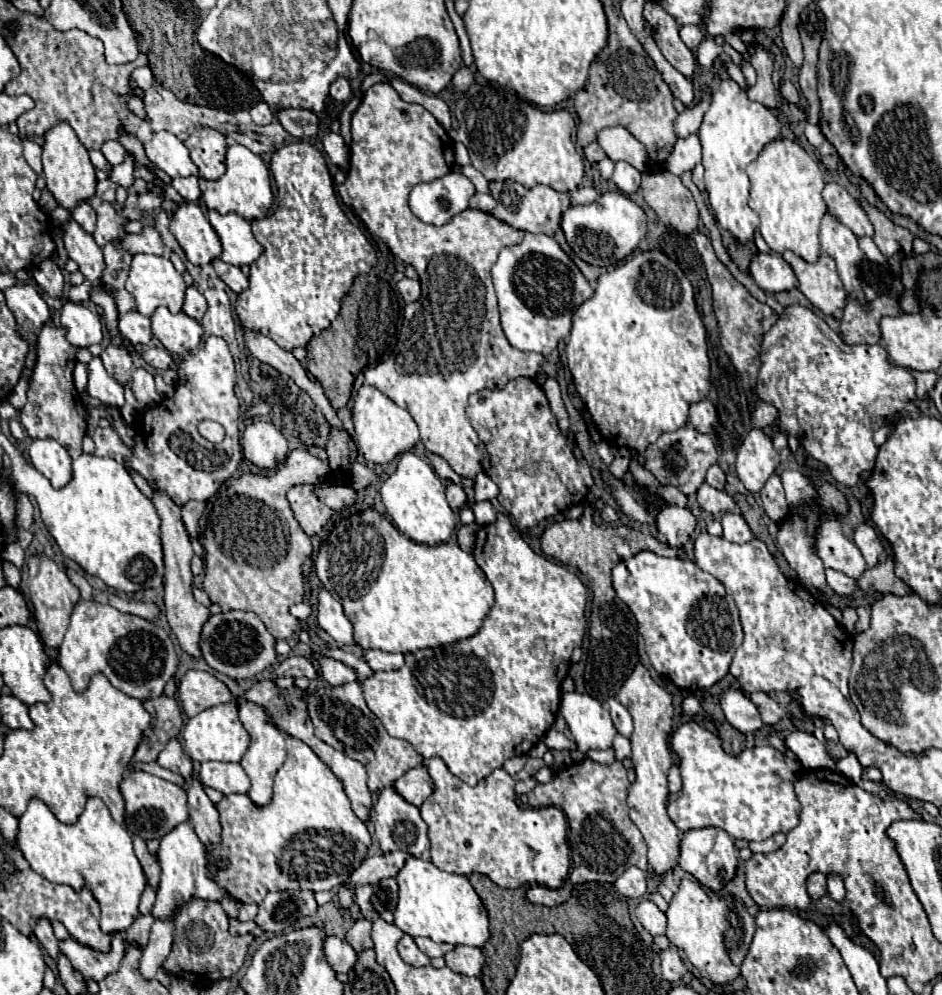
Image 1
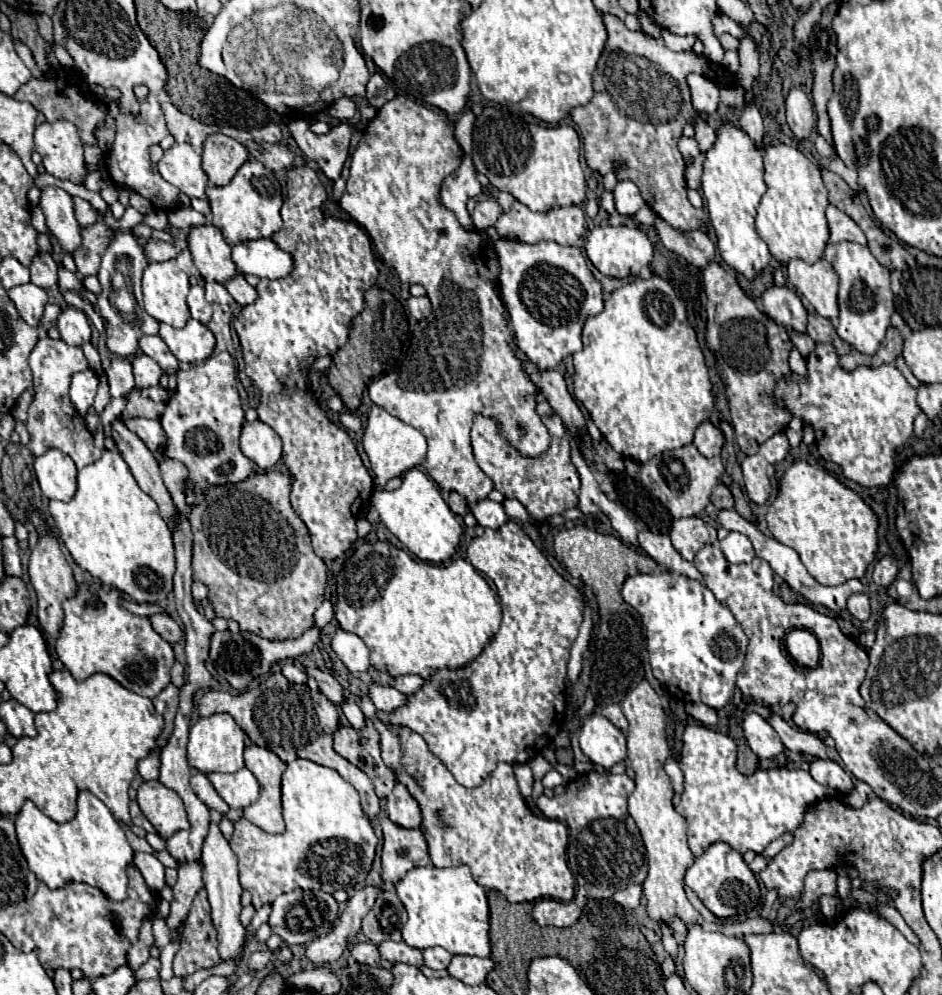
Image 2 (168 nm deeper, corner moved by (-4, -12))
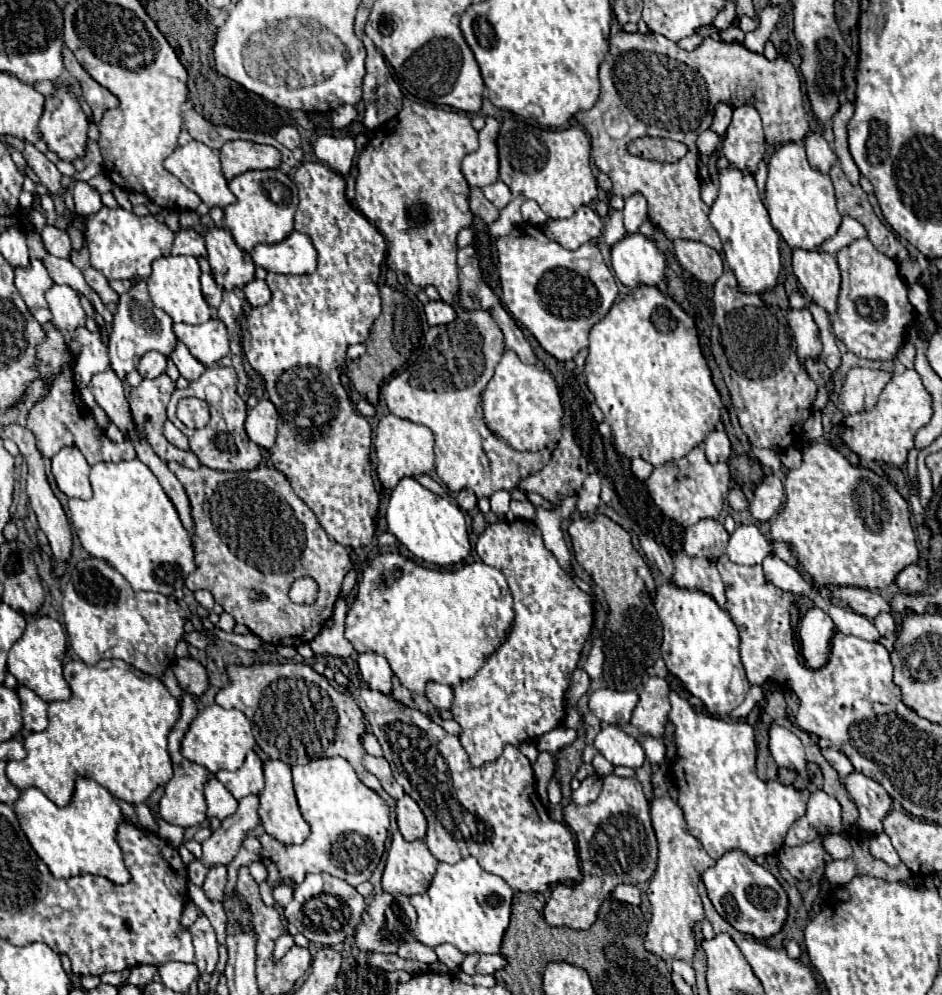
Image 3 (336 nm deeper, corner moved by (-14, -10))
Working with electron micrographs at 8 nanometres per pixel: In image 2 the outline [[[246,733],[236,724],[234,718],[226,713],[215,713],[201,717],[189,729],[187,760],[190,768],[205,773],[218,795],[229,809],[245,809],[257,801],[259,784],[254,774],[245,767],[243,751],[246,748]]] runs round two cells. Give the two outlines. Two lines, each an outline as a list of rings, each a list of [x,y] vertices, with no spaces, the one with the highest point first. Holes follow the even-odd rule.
[[[215,713],[210,717],[201,717],[189,729],[187,760],[190,768],[199,773],[235,773],[245,767],[243,751],[246,748],[246,733],[236,724],[234,718],[226,713]]]
[[[246,767],[235,773],[210,773],[207,778],[229,809],[243,810],[259,797],[258,781]]]

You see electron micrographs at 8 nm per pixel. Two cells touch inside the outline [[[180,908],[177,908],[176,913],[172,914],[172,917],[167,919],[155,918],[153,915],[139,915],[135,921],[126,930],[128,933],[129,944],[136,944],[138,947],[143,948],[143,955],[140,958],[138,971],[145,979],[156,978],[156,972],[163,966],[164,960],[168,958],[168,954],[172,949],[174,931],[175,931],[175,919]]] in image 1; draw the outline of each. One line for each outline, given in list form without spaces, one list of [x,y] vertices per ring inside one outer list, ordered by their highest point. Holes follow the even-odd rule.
[[[177,908],[176,913],[167,919],[155,918],[156,921],[150,931],[150,941],[143,947],[143,955],[138,966],[138,971],[143,978],[156,978],[156,972],[161,969],[164,960],[168,958],[174,939],[175,919],[179,911],[180,908]]]
[[[139,915],[135,921],[130,925],[129,929],[126,930],[128,933],[129,944],[136,944],[140,948],[148,945],[150,941],[150,931],[152,925],[154,925],[155,917],[153,915]]]

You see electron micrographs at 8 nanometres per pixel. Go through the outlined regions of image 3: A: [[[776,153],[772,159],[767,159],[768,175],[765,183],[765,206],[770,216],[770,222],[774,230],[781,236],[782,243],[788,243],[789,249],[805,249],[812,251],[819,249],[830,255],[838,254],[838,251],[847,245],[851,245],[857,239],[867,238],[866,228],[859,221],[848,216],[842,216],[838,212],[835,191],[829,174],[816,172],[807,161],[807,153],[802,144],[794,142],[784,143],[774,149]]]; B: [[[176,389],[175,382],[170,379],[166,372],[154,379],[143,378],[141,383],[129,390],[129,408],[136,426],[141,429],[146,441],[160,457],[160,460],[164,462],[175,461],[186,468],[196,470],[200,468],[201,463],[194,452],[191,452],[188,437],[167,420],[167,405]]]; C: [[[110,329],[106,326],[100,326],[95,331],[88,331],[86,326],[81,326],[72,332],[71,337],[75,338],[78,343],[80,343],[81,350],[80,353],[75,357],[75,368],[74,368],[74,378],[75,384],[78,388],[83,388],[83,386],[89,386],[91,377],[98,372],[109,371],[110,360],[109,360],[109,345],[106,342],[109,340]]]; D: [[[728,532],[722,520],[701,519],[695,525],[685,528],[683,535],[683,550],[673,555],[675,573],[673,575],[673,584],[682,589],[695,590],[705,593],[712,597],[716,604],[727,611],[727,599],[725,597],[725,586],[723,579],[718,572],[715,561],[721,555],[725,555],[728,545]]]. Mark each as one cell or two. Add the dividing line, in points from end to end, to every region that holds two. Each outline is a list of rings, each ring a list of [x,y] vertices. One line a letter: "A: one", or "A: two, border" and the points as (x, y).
A: two, border (842, 216), (835, 233), (829, 236), (819, 248)
B: two, border (166, 419), (162, 428), (163, 436), (176, 447), (189, 450)
C: one
D: two, border (682, 550), (690, 556), (703, 556), (714, 562)

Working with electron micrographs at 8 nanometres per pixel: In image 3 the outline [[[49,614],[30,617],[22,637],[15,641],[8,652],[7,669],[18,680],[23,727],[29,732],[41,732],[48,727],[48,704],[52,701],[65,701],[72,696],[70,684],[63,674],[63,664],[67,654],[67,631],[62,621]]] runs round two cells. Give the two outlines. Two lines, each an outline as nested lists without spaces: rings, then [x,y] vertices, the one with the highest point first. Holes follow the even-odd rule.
[[[49,614],[30,617],[22,637],[15,641],[8,652],[7,669],[18,680],[20,686],[29,687],[46,703],[65,701],[72,696],[70,684],[63,674],[63,664],[67,654],[67,631],[62,621]]]
[[[19,686],[19,695],[23,720],[23,727],[29,732],[41,732],[48,727],[49,719],[47,715],[48,704],[40,699],[29,687]]]

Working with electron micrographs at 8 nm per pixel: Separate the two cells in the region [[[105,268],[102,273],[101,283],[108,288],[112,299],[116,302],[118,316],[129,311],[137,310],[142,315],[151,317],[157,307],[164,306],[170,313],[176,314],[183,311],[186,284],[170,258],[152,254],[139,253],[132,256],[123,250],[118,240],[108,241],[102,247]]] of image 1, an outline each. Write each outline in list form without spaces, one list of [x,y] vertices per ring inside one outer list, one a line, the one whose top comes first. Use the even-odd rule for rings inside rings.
[[[118,240],[108,241],[102,247],[105,268],[101,283],[108,288],[112,299],[116,302],[118,316],[137,310],[135,299],[126,289],[125,283],[129,277],[130,264],[133,256],[123,250]]]
[[[139,253],[131,259],[129,277],[125,283],[126,289],[135,299],[137,311],[151,317],[157,307],[164,306],[170,313],[183,311],[186,284],[170,258],[152,254]]]

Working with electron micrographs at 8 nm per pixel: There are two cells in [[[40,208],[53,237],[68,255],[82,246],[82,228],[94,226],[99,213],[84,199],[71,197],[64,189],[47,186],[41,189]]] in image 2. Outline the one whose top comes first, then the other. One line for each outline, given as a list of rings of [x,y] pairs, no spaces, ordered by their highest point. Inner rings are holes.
[[[47,186],[41,189],[40,208],[53,237],[68,255],[82,246],[82,228],[75,217],[74,200],[64,189]]]
[[[73,197],[75,217],[78,220],[79,225],[83,228],[88,228],[94,226],[96,222],[99,221],[99,213],[84,199],[79,199],[79,197]]]

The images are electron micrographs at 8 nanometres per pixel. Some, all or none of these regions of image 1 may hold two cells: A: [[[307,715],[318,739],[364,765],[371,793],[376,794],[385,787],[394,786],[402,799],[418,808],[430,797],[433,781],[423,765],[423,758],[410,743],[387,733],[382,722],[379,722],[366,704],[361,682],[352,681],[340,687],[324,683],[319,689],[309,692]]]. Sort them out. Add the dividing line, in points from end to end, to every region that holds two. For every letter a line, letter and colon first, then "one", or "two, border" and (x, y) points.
A: two, border (422, 764), (409, 768), (393, 785)

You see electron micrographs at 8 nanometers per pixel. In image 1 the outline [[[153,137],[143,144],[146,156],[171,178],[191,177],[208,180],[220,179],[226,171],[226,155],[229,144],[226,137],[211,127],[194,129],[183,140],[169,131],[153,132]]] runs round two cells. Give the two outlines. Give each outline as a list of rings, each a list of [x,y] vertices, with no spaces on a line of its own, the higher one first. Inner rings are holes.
[[[211,127],[197,128],[183,139],[183,143],[198,167],[199,178],[215,180],[224,175],[229,144],[220,131]]]
[[[169,131],[153,132],[153,137],[143,144],[146,156],[171,178],[199,178],[198,167],[190,157],[183,140]]]

